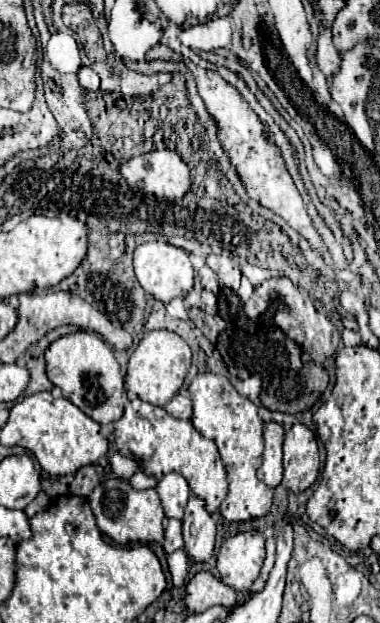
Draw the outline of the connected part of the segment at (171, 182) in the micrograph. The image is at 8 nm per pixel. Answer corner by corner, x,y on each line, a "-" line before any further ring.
154,150
130,158
120,166
120,172
132,188
150,192
156,198
182,198
192,190
190,168
174,150

